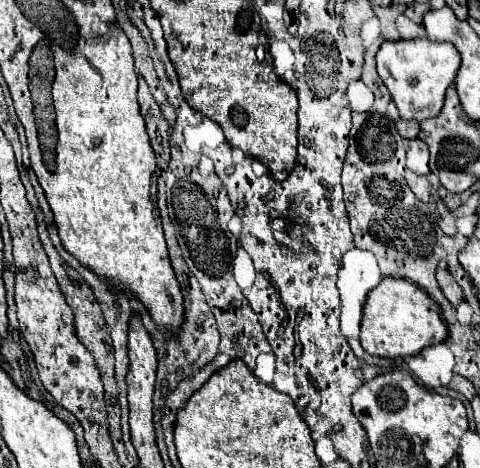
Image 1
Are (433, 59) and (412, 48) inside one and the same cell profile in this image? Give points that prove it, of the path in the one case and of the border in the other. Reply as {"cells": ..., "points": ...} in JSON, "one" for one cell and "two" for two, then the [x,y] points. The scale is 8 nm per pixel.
{"cells":"one","points":[[423,53]]}

